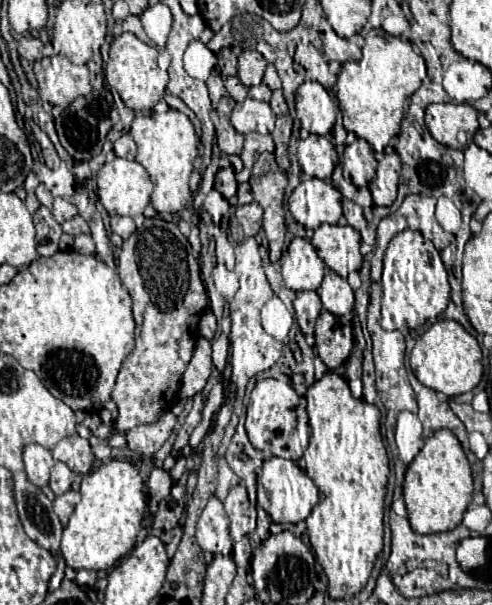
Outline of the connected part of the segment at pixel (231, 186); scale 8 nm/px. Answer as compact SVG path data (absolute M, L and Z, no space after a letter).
M220 168L216 174L216 182L214 188L224 196L224 198L234 198L237 194L238 182L236 180L236 172L234 168Z

